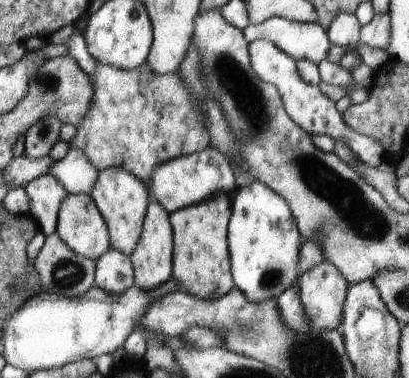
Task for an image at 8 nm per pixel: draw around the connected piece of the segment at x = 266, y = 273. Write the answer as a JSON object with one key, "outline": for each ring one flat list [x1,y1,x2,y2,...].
{"outline":[[260,181,238,189,228,223,227,249,231,277,249,303,276,300,299,279,299,251,302,235,291,207,283,197]]}

